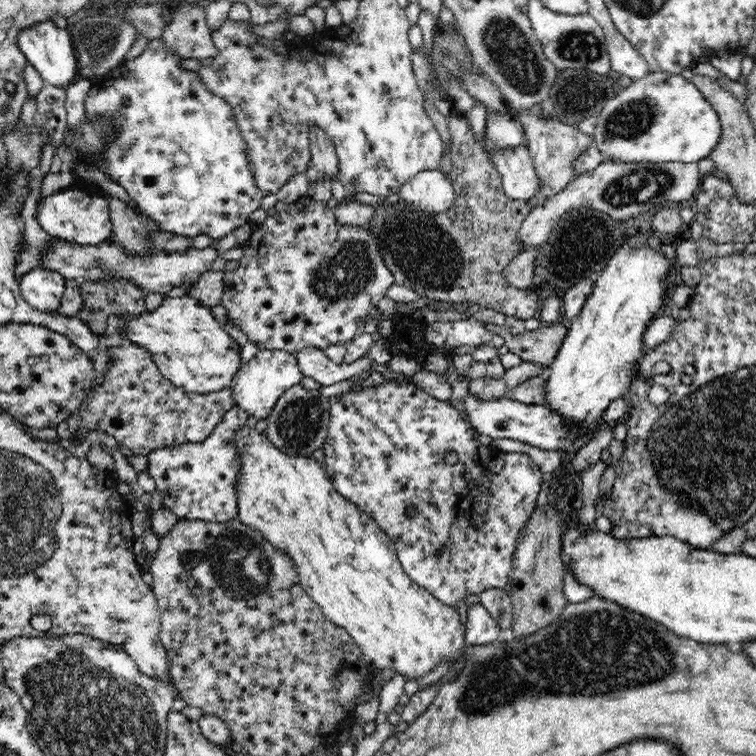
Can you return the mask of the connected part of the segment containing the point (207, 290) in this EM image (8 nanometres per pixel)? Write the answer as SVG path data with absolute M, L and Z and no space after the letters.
M208 270L198 280L193 282L193 287L186 292L186 296L195 298L202 307L216 307L221 304L224 292L224 271Z

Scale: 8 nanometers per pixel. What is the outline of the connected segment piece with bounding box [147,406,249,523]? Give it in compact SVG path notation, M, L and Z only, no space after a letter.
M238 406L231 408L222 422L212 430L206 440L176 445L170 448L156 448L147 456L147 472L160 490L163 505L180 520L204 520L211 523L225 523L237 518L235 482L240 470L236 446L233 444L237 428L246 424L248 413Z

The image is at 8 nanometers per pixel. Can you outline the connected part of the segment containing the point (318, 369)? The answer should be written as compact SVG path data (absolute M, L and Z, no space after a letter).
M306 347L295 353L303 376L309 376L324 386L342 382L370 370L372 359L365 354L349 365L336 364L320 348Z

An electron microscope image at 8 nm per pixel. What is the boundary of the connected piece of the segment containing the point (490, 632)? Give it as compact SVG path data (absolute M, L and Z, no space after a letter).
M480 602L469 606L464 635L466 644L476 646L496 643L500 631L496 620Z

